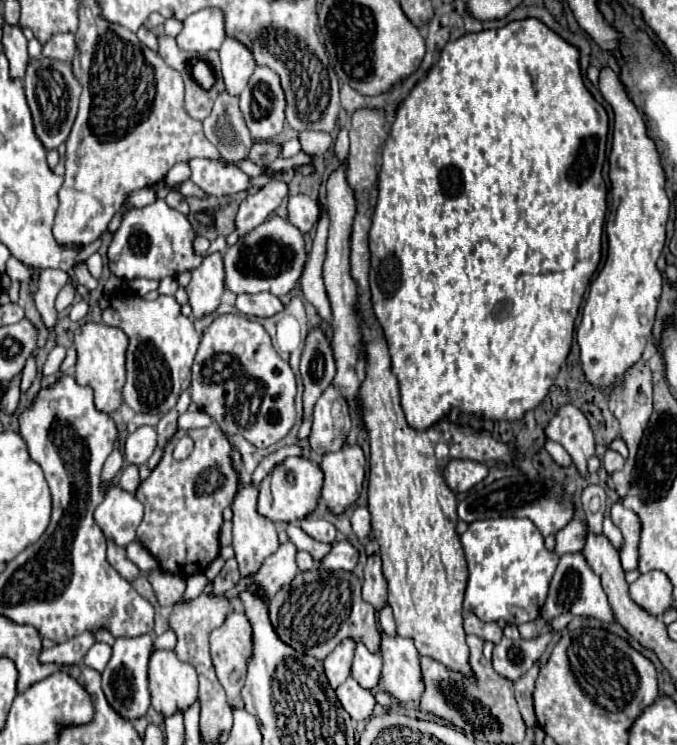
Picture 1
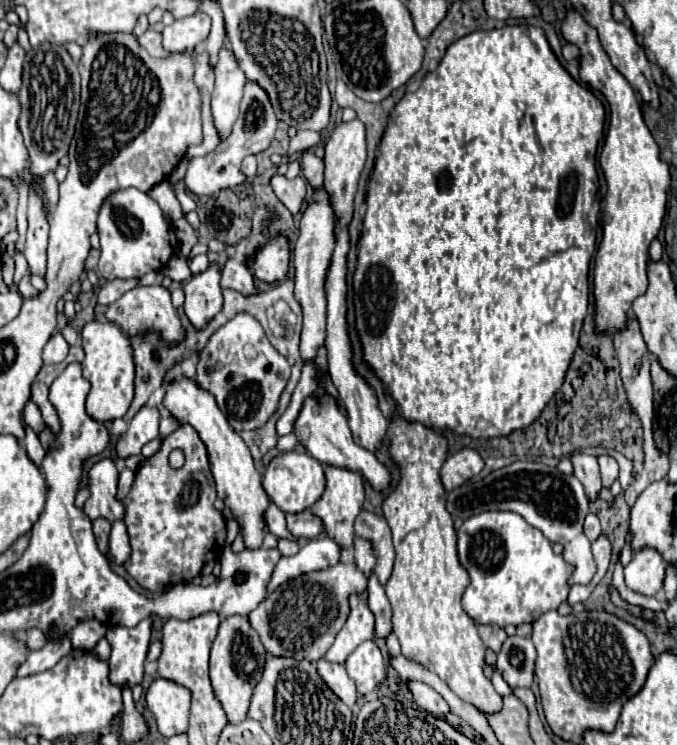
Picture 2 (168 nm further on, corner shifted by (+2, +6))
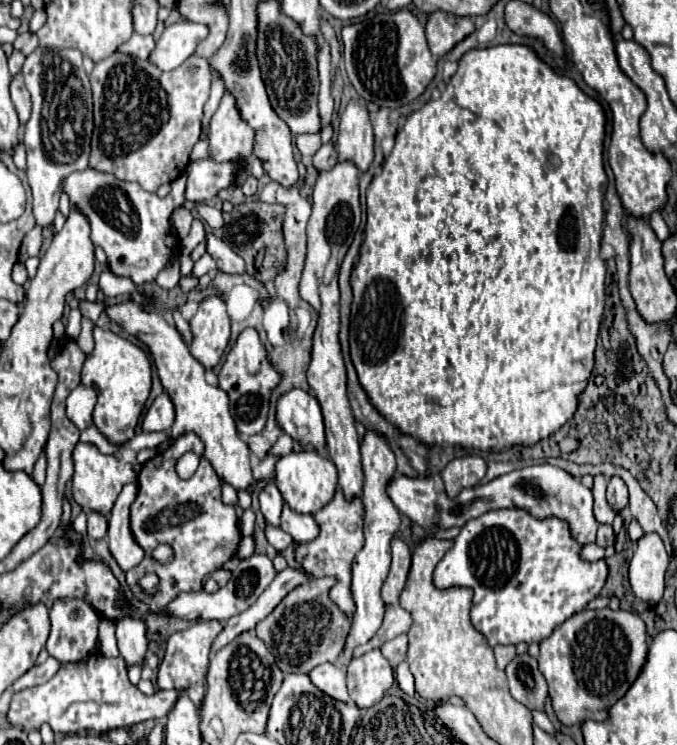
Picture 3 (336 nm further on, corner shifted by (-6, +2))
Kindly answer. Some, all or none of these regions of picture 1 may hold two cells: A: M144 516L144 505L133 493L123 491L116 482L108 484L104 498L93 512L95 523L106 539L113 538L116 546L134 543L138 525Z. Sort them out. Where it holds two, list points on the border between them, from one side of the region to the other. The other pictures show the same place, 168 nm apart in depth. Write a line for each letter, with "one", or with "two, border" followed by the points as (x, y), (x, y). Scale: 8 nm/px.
A: one

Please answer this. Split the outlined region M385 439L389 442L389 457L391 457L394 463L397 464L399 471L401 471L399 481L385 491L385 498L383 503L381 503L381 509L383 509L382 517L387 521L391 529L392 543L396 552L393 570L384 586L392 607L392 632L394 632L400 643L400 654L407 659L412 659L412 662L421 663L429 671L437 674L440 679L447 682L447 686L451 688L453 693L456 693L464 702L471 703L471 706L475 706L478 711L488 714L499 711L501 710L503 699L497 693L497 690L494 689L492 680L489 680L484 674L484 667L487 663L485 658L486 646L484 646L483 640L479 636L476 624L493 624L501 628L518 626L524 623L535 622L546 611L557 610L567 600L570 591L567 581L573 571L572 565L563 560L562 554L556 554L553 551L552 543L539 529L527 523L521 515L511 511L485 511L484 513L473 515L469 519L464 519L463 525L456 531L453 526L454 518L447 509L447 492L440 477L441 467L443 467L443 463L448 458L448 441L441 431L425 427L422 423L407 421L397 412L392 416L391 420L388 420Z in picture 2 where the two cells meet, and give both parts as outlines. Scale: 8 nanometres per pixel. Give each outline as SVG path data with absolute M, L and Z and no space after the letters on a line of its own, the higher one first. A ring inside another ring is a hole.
M399 412L388 420L385 439L389 442L389 457L401 471L399 481L385 491L381 503L382 517L391 529L396 552L393 570L384 586L392 607L392 632L400 643L400 654L437 674L447 682L453 693L464 702L471 703L478 711L488 714L499 711L503 704L502 696L494 689L492 680L484 674L486 646L479 636L475 621L462 607L470 576L459 561L454 518L447 509L447 492L440 477L441 467L448 458L448 441L441 431L407 421Z
M485 511L464 519L457 533L457 551L461 565L467 569L470 583L462 598L462 607L475 624L493 624L501 628L533 623L546 611L557 610L567 600L568 578L572 565L556 554L552 543L521 515L511 511Z

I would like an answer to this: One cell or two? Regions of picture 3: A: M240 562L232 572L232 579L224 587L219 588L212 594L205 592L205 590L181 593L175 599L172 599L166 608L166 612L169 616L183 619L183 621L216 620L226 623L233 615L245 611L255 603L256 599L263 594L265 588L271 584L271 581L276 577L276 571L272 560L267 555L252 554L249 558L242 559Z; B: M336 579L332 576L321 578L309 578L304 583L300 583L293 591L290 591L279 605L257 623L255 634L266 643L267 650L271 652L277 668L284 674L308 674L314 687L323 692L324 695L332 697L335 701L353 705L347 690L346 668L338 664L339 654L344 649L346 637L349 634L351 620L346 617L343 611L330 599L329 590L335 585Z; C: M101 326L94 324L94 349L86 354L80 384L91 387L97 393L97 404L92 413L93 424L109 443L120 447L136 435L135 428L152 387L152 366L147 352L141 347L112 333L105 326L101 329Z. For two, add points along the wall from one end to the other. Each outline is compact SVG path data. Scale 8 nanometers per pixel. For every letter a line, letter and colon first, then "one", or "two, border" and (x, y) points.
A: one
B: two, border (337, 662), (323, 662), (307, 673)
C: one

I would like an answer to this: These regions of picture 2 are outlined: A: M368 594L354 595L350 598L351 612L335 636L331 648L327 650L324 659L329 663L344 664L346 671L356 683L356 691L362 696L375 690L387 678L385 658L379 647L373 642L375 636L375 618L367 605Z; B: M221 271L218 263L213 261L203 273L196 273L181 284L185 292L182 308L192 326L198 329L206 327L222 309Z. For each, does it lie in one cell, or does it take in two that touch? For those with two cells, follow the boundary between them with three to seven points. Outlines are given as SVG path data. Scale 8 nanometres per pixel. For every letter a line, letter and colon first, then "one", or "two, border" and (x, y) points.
A: two, border (372, 640), (367, 639), (361, 642), (346, 657), (344, 664)
B: one

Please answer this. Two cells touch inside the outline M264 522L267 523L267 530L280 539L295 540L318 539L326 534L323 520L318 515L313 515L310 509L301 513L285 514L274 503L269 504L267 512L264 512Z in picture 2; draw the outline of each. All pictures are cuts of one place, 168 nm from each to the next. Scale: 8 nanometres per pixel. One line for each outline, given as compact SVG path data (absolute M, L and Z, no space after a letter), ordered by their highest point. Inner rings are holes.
M270 503L267 512L264 512L264 522L267 523L267 530L278 538L299 541L299 538L296 538L287 528L285 512L274 503Z
M305 509L301 513L286 514L287 528L296 538L318 539L326 534L323 520L318 515L313 515L310 509Z

